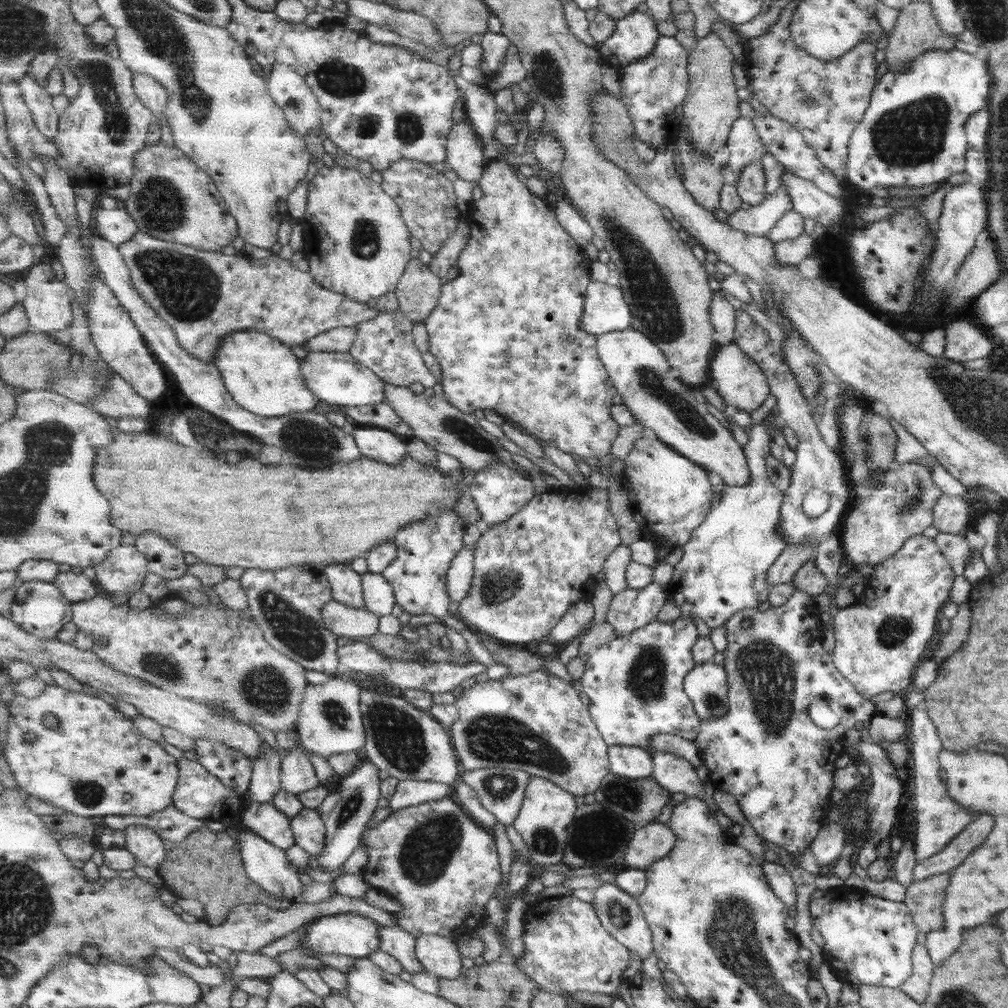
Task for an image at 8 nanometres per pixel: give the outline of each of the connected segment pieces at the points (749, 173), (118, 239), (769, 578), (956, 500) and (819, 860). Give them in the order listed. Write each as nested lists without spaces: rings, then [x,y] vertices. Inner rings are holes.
[[[756,158],[741,169],[740,176],[737,177],[734,185],[737,197],[742,201],[744,207],[755,206],[764,200],[764,184],[762,164]]]
[[[122,205],[114,210],[99,209],[96,214],[95,233],[117,246],[130,242],[140,232],[137,222]]]
[[[785,545],[775,562],[766,570],[766,583],[775,586],[792,580],[796,570],[813,556],[813,546]]]
[[[941,493],[932,508],[932,525],[947,534],[960,534],[969,522],[969,504],[960,496]]]
[[[842,820],[824,822],[808,846],[815,862],[819,866],[827,866],[829,862],[833,862],[843,850],[847,835]]]

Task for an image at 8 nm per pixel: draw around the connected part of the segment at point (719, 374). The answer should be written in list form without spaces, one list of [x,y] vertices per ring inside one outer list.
[[[731,342],[714,348],[710,356],[710,377],[717,394],[731,411],[739,409],[750,414],[751,410],[761,406],[767,394],[770,393],[761,369],[739,346]]]

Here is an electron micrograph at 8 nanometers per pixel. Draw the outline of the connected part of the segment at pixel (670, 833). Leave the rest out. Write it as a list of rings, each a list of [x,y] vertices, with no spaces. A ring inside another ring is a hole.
[[[649,823],[636,830],[623,858],[629,869],[646,870],[666,857],[677,844],[675,831],[668,824]]]

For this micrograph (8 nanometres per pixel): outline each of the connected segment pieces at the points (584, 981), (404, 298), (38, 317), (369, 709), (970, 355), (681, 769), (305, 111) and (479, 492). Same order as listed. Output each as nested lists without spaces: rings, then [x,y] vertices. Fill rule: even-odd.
[[[573,895],[545,897],[530,904],[523,916],[523,926],[524,953],[517,965],[540,989],[553,994],[587,990],[613,996],[635,956],[606,929],[591,903]]]
[[[412,259],[407,266],[406,273],[403,274],[402,280],[399,281],[396,295],[400,302],[400,311],[407,315],[407,318],[415,322],[423,323],[439,304],[439,297],[442,293],[441,277],[436,276],[430,266],[423,264],[421,260]]]
[[[38,261],[24,280],[26,296],[22,300],[31,328],[45,334],[53,334],[59,331],[71,329],[73,324],[73,308],[71,308],[72,293],[70,287],[61,280],[57,280],[55,270],[50,261]]]
[[[381,688],[377,692],[362,690],[361,700],[359,706],[362,706],[363,726],[367,734],[365,753],[379,770],[387,771],[400,781],[422,780],[449,785],[455,782],[461,772],[460,761],[445,726],[404,697],[391,696]]]
[[[959,317],[945,323],[945,346],[942,356],[955,362],[965,362],[988,356],[994,352],[993,342],[987,336],[986,329],[971,319]]]
[[[657,751],[654,756],[654,773],[652,777],[670,793],[683,792],[686,796],[694,796],[709,807],[709,812],[717,808],[713,801],[713,789],[706,781],[701,782],[695,770],[686,758],[671,753]]]
[[[276,62],[268,78],[268,86],[274,101],[285,111],[289,124],[296,134],[306,138],[309,132],[321,129],[321,103],[308,82],[290,64]]]
[[[493,463],[476,471],[473,482],[468,487],[468,492],[481,514],[480,524],[482,528],[492,527],[510,519],[536,495],[535,486],[529,478],[517,474],[510,466],[499,463]]]

